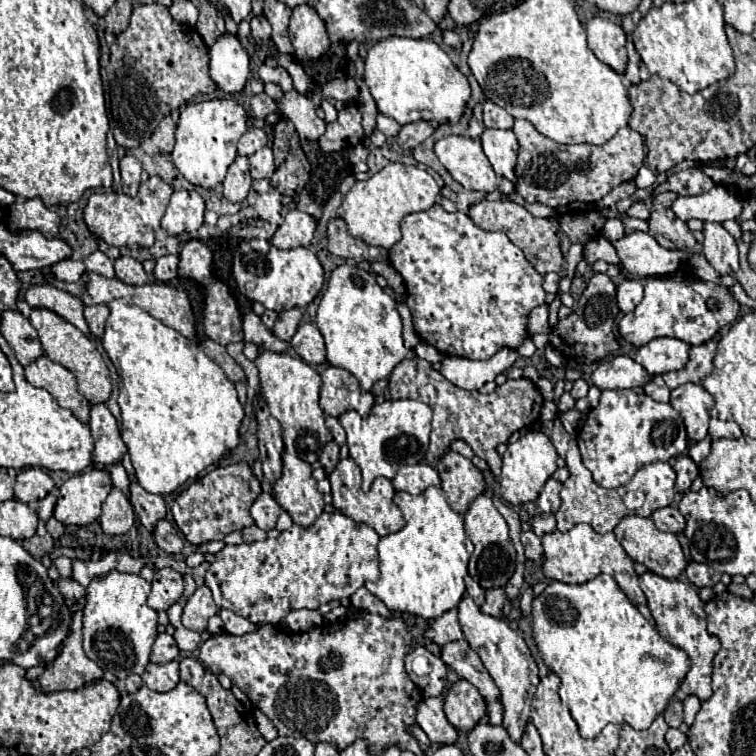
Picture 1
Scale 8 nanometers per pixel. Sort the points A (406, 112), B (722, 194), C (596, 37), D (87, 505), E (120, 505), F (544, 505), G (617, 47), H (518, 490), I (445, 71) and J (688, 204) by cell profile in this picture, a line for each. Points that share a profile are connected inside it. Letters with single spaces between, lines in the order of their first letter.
A I
B J
C G
D
E
F
H

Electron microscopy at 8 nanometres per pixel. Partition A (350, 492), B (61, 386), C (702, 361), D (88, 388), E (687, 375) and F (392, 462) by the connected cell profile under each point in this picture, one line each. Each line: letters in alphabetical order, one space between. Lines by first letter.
A
B
C E
D
F

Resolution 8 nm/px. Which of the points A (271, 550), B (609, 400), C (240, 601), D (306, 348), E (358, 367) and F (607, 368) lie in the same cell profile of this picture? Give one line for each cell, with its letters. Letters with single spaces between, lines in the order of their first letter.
A C
B
D
E
F

